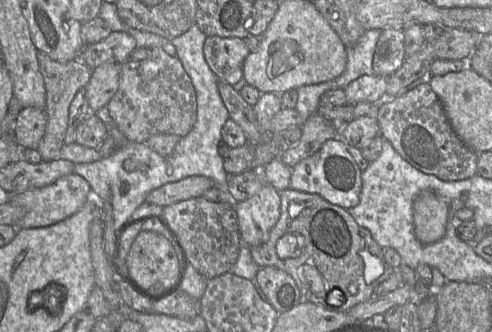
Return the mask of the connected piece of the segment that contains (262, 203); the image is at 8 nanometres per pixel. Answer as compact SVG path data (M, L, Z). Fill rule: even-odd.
M266 183L253 196L236 203L238 230L244 245L255 247L268 241L280 217L280 204L279 191Z

